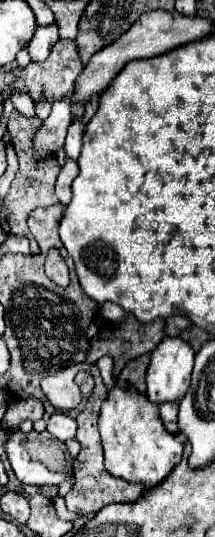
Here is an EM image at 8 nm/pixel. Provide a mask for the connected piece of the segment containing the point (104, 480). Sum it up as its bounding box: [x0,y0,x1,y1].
[65,365,143,515]

